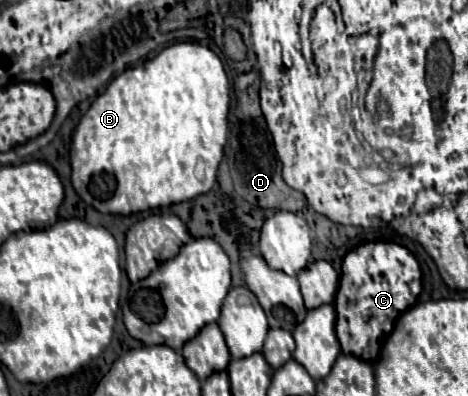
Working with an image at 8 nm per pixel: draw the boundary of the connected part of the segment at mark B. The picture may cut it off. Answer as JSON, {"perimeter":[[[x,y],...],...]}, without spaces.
{"perimeter":[[[195,41],[173,43],[153,59],[115,77],[81,117],[71,143],[73,187],[87,205],[111,215],[131,215],[195,199],[217,181],[227,141],[227,115],[229,79],[221,59]]]}

